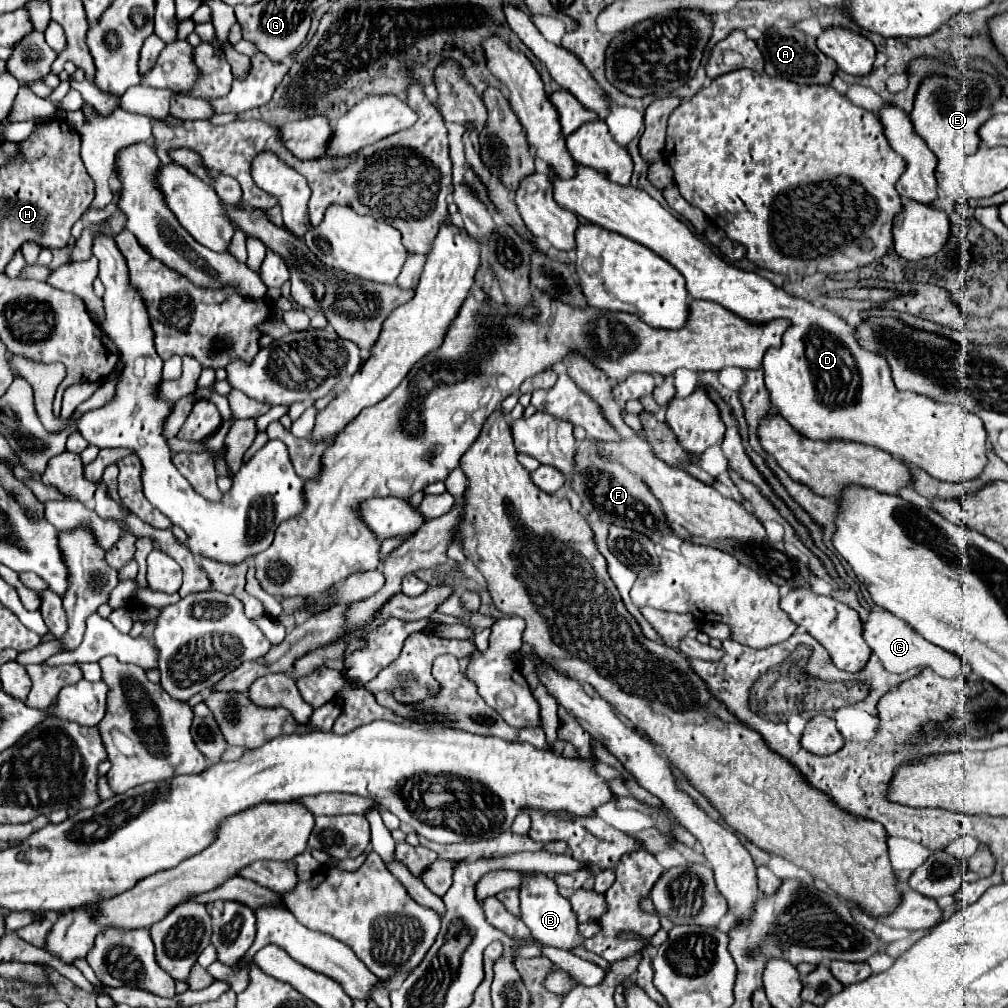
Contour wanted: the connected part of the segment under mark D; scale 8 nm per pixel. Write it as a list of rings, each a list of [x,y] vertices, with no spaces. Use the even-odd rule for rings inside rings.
[[[580,164],[574,178],[570,180],[552,178],[552,182],[554,182],[554,200],[562,208],[574,212],[576,216],[582,216],[590,224],[598,224],[610,232],[622,234],[650,248],[664,260],[668,260],[686,278],[686,290],[692,298],[718,302],[736,316],[746,318],[750,324],[768,324],[776,318],[784,318],[790,322],[790,328],[784,332],[782,338],[782,348],[768,350],[764,354],[762,370],[764,370],[764,384],[770,392],[770,402],[774,402],[778,414],[786,416],[786,420],[794,424],[794,428],[800,434],[812,440],[844,438],[844,440],[870,444],[896,458],[902,458],[904,462],[916,468],[922,468],[924,472],[928,472],[938,480],[948,480],[948,482],[962,482],[968,478],[976,478],[986,466],[986,430],[982,426],[982,420],[962,410],[960,406],[942,404],[922,394],[896,390],[884,356],[878,356],[878,352],[866,352],[866,348],[862,348],[854,338],[854,330],[830,310],[816,308],[810,302],[796,298],[784,292],[782,288],[776,288],[766,278],[754,272],[738,270],[732,264],[724,262],[702,240],[698,240],[680,220],[676,220],[668,210],[664,210],[652,196],[648,196],[646,192],[634,186],[620,186],[616,182],[610,182],[600,172]]]

